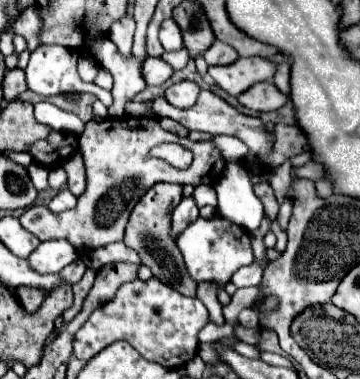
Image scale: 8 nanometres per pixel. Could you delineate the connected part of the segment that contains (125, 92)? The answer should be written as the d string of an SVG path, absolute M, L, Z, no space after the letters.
M97 40L93 46L93 56L95 60L107 68L115 80L113 84L113 106L109 108L111 116L121 116L123 114L123 106L141 90L145 90L145 78L141 74L141 66L143 62L139 58L131 56L123 56L117 46L111 40Z

